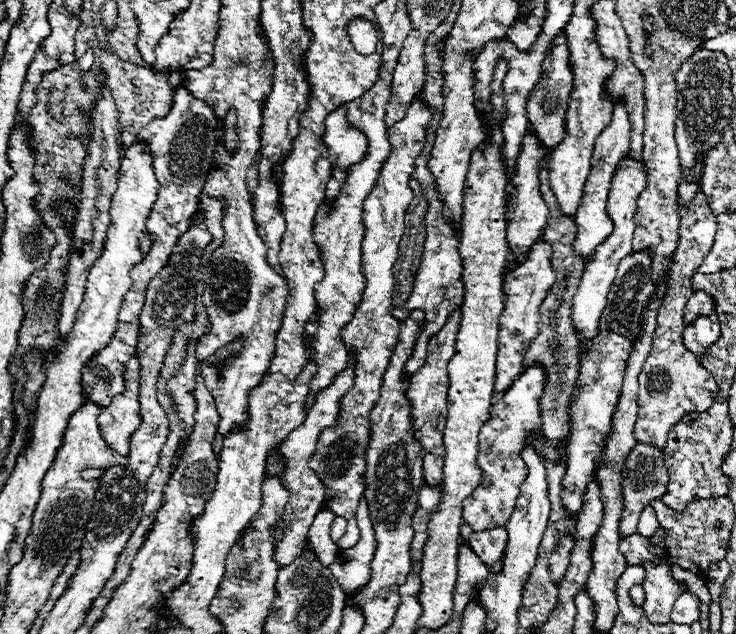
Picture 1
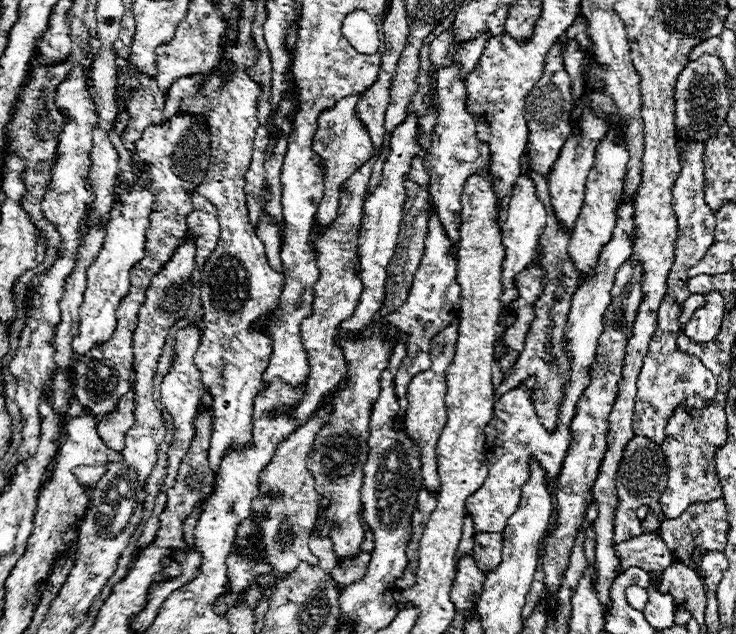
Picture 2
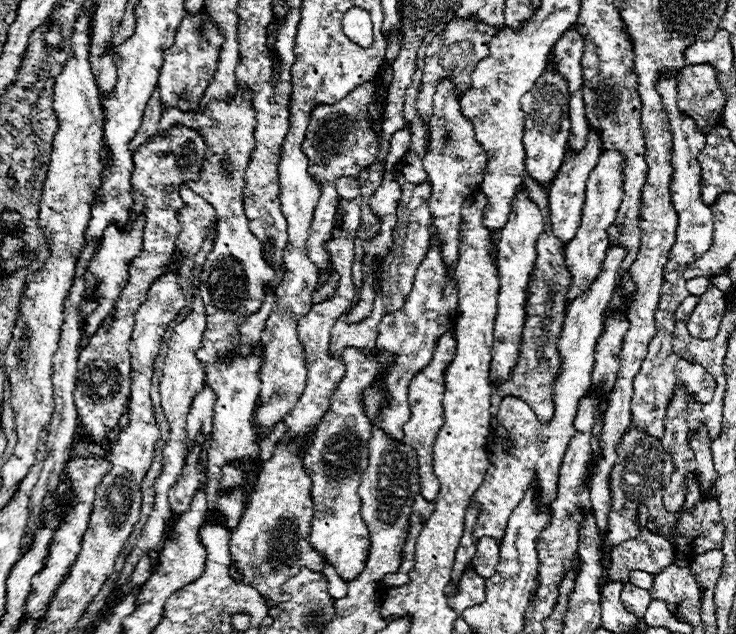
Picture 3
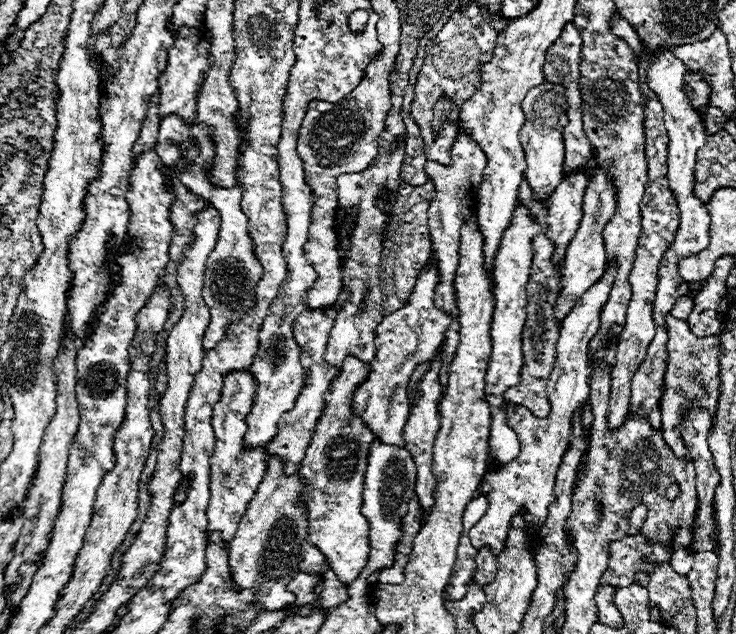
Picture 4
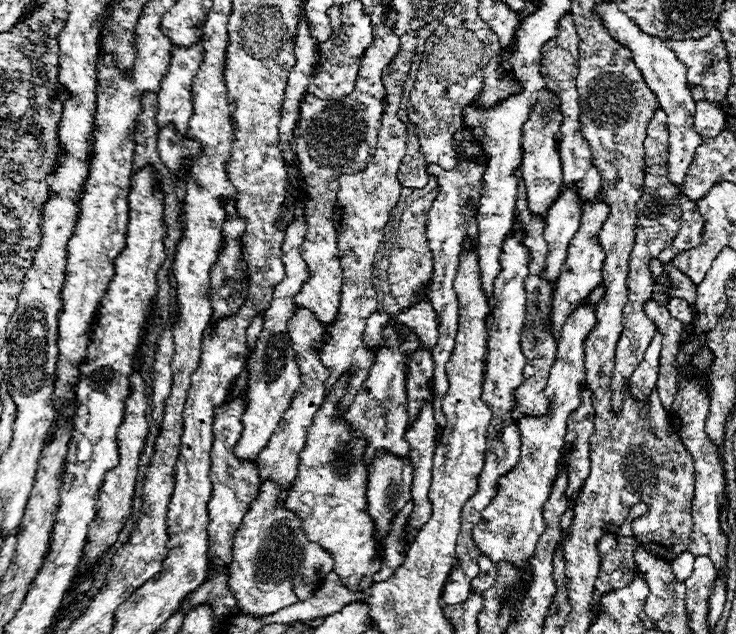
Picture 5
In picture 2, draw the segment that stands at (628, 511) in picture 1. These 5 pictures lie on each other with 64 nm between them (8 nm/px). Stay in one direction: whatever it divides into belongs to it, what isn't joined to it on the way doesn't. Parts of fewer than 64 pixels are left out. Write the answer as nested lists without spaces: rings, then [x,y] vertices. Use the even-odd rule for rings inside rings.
[[[632,436],[632,440],[628,440],[628,444],[622,450],[622,462],[618,466],[618,478],[616,478],[616,496],[618,496],[618,504],[616,504],[616,516],[614,516],[614,542],[620,544],[622,540],[634,538],[642,534],[640,528],[640,520],[636,518],[636,510],[644,504],[648,508],[654,510],[658,522],[664,522],[666,516],[660,508],[660,494],[666,490],[666,480],[668,480],[668,462],[666,456],[660,448],[660,444],[650,442],[650,438],[642,438],[642,436]]]

